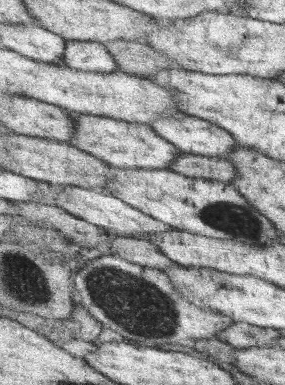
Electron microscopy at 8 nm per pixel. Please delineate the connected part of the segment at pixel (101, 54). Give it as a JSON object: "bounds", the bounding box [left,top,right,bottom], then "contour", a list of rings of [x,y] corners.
{"bounds":[61,41,120,73],"contour":[[[68,41],[61,64],[86,72],[111,73],[120,70],[110,49],[99,41]]]}

